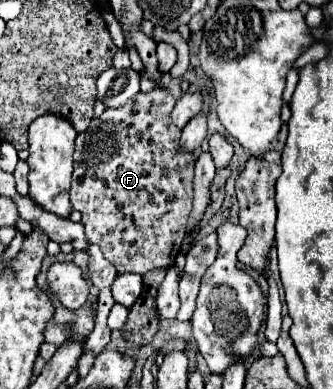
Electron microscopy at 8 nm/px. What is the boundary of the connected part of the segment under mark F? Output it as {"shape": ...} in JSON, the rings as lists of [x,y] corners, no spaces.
{"shape":[[[151,90],[147,94],[139,92],[135,94],[125,106],[121,108],[113,108],[113,110],[105,110],[99,118],[91,120],[89,130],[85,130],[85,134],[79,134],[75,140],[75,172],[73,172],[73,184],[71,184],[71,204],[75,210],[81,212],[81,224],[85,226],[85,234],[89,238],[89,242],[97,244],[103,252],[103,256],[115,266],[115,270],[119,274],[123,272],[135,272],[135,274],[145,274],[149,270],[155,268],[167,268],[175,262],[175,256],[181,250],[181,242],[185,238],[187,232],[187,222],[189,222],[189,214],[193,210],[193,154],[185,154],[179,150],[179,138],[181,138],[181,130],[177,130],[177,126],[173,126],[169,114],[175,106],[173,96],[167,90]]]}

